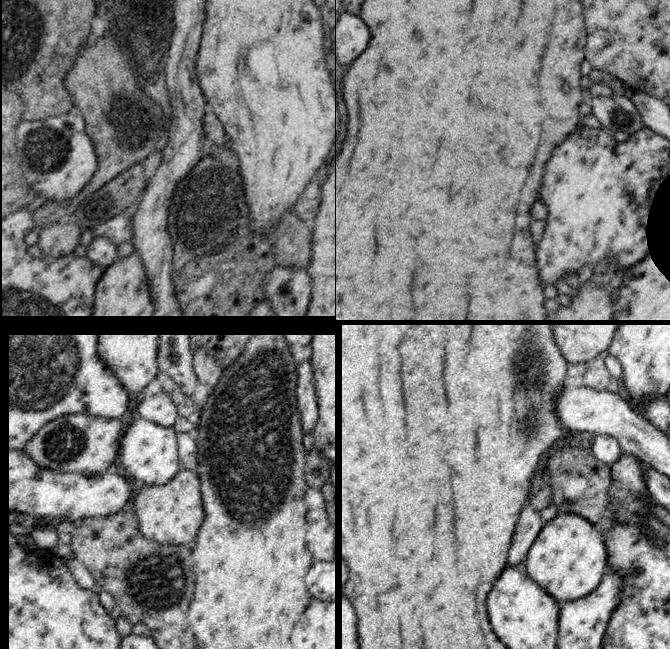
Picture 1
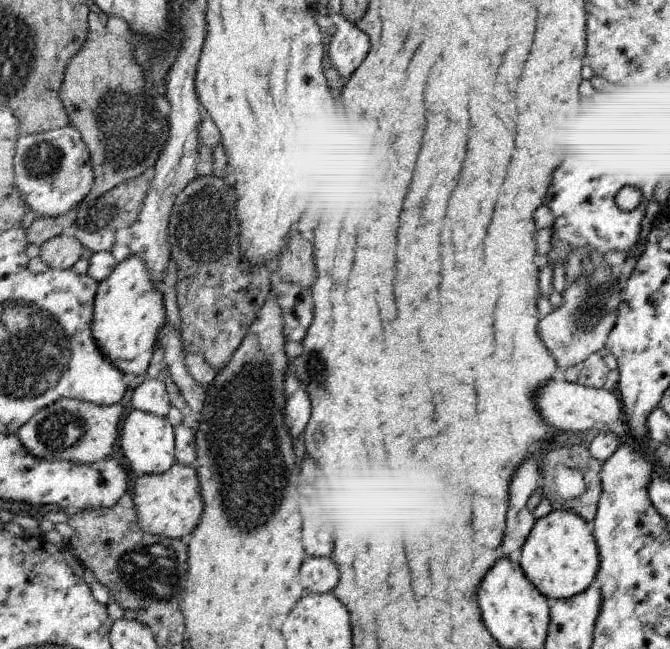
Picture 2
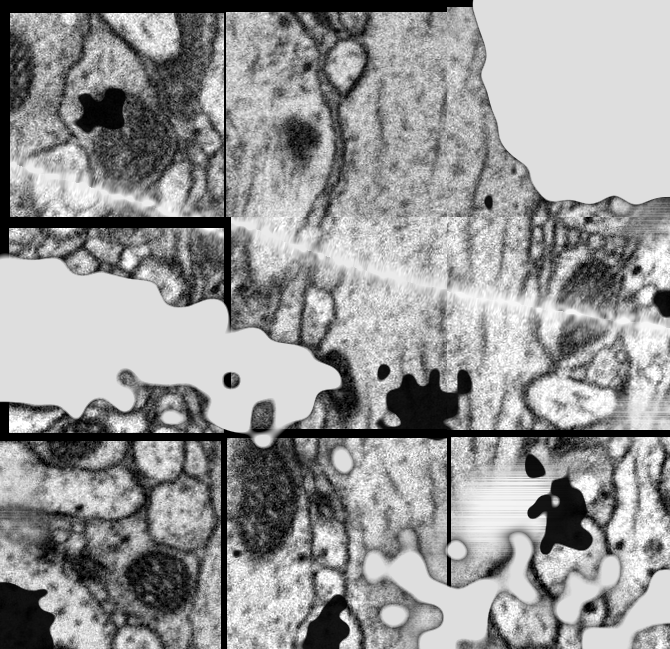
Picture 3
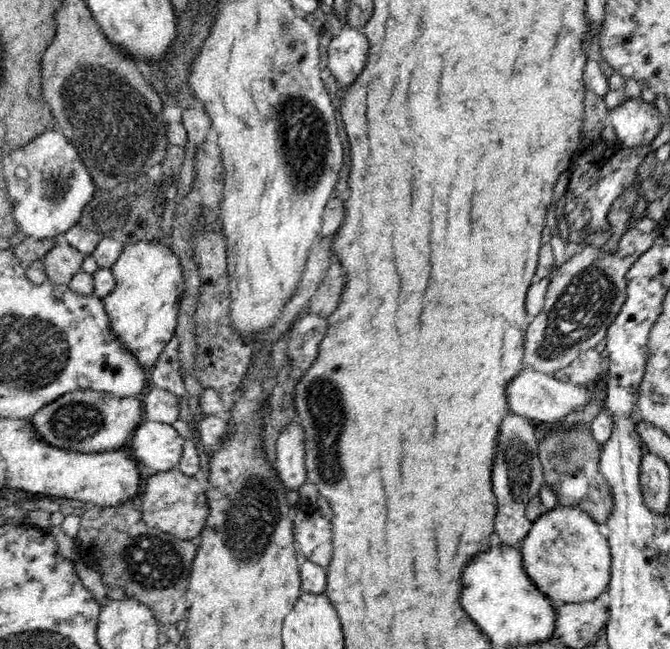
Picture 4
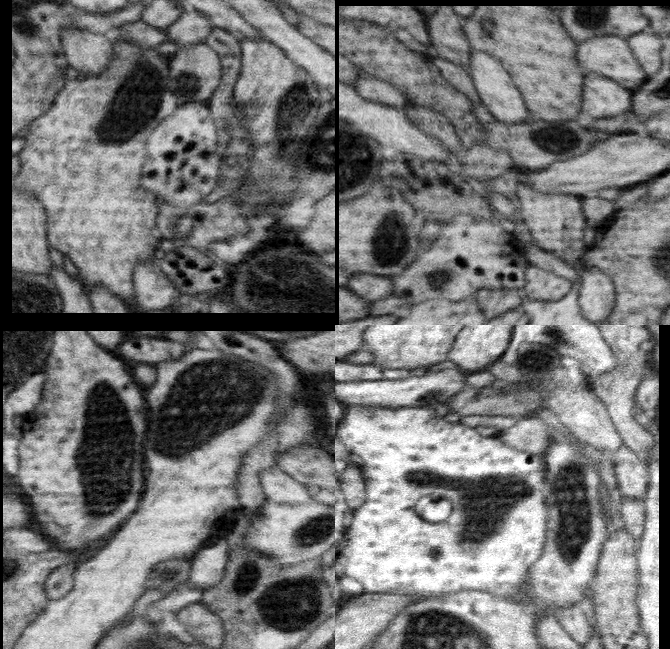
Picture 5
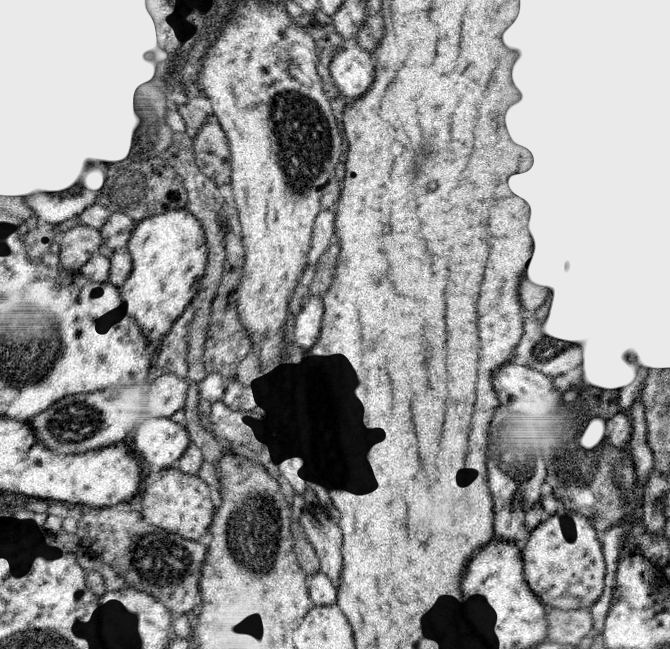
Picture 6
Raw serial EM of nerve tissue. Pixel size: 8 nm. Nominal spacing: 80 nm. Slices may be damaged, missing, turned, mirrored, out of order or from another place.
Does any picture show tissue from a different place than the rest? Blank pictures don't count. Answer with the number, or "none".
5

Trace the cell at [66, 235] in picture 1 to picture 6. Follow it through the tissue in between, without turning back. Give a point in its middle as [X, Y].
[79, 247]

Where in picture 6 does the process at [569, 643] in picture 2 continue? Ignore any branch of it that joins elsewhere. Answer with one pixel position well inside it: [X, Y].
[569, 627]

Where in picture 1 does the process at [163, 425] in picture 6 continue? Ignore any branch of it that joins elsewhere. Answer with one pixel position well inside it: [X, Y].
[150, 452]

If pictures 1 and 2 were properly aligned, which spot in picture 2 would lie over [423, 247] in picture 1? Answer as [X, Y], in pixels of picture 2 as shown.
[422, 252]

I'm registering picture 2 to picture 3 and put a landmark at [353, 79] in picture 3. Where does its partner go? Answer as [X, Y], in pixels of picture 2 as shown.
[358, 69]

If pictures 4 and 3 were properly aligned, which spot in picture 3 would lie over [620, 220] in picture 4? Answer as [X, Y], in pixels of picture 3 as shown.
[617, 216]

